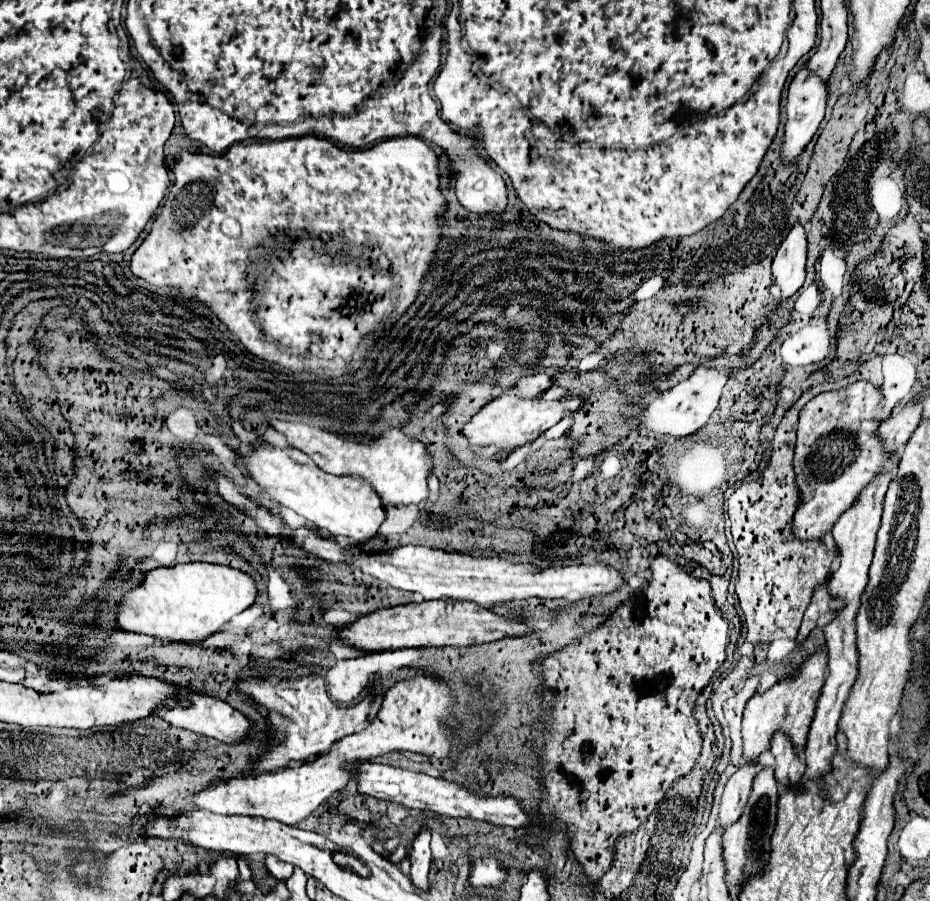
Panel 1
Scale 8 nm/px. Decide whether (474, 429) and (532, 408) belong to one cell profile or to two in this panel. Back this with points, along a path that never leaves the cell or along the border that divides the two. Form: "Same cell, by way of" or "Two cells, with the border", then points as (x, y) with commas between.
Same cell, by way of (519, 425)

